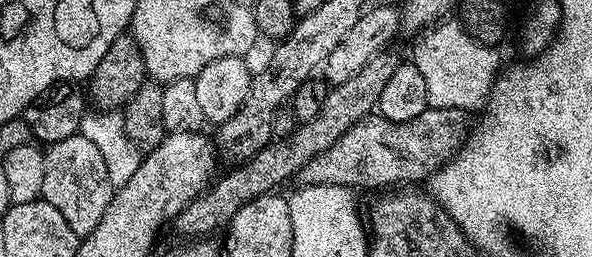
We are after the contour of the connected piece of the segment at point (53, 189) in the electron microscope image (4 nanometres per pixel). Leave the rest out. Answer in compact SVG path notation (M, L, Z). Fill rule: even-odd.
M81 135L57 141L45 150L45 155L41 200L52 203L52 207L56 207L60 215L64 215L68 227L72 227L72 231L76 231L80 239L87 237L96 223L104 219L104 211L108 211L108 203L114 198L115 186L108 179L104 155L100 155L100 150L96 143L92 143L92 139Z

